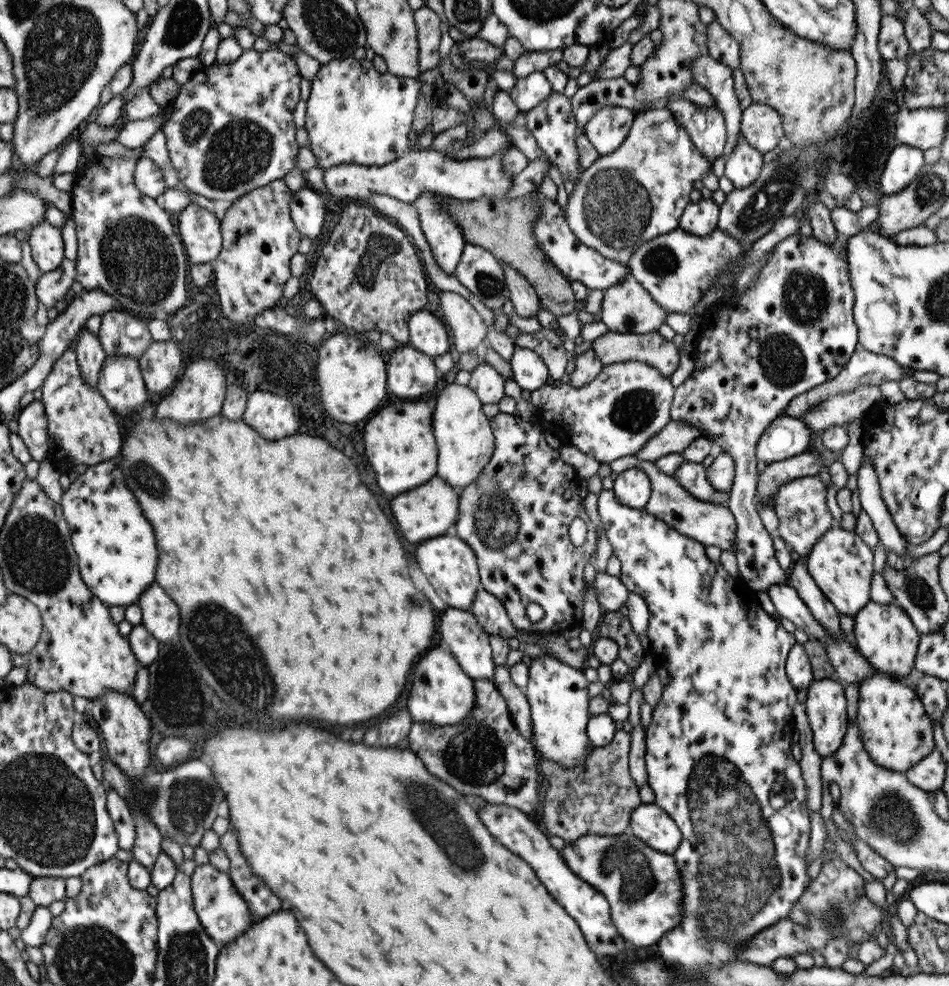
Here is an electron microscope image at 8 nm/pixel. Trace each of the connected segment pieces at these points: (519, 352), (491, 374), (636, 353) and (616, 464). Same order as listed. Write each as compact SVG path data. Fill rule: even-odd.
M514 344L508 363L512 380L519 389L531 392L546 384L549 371L546 369L546 364L532 350Z
M486 362L479 363L471 372L468 388L481 401L481 404L499 402L504 395L504 378Z
M607 331L591 342L593 352L602 366L616 362L644 362L669 378L679 360L679 351L657 332L621 334Z
M634 455L622 456L612 460L609 464L613 472L620 473L629 468L638 468L649 472L651 489L648 501L643 510L652 514L657 520L665 522L679 534L687 536L706 546L717 546L720 550L733 550L736 524L734 516L723 505L700 501L681 488L672 475L663 474L648 461L639 460Z

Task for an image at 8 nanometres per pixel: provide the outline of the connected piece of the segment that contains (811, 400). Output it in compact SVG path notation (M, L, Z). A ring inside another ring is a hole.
M859 345L851 353L846 365L841 369L841 372L836 374L835 378L793 398L791 402L788 402L788 407L785 408L781 415L800 418L800 414L803 414L810 406L817 404L827 396L833 396L833 394L849 394L857 386L878 386L881 380L903 380L903 378L908 377L909 372L910 368L902 367L892 358L867 352Z

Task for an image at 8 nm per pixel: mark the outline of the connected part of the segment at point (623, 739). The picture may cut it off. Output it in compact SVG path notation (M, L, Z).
M616 730L605 746L589 746L584 763L572 769L538 755L538 771L549 784L546 793L541 795L539 820L549 835L569 843L587 834L615 836L628 830L630 814L641 804L638 788L628 771L629 749L630 734Z

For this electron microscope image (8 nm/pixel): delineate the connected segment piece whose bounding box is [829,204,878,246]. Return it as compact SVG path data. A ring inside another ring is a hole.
M862 205L857 213L851 214L842 206L835 206L829 213L829 219L837 233L837 242L844 242L855 232L859 233L878 216L878 206Z

